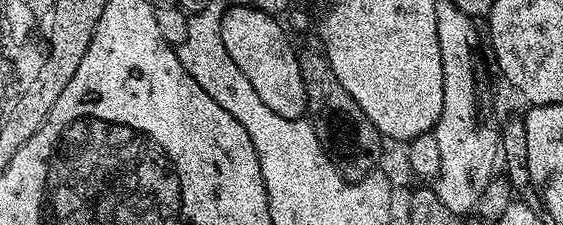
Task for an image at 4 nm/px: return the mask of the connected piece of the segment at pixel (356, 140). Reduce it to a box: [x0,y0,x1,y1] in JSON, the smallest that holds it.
[299,50,380,181]

